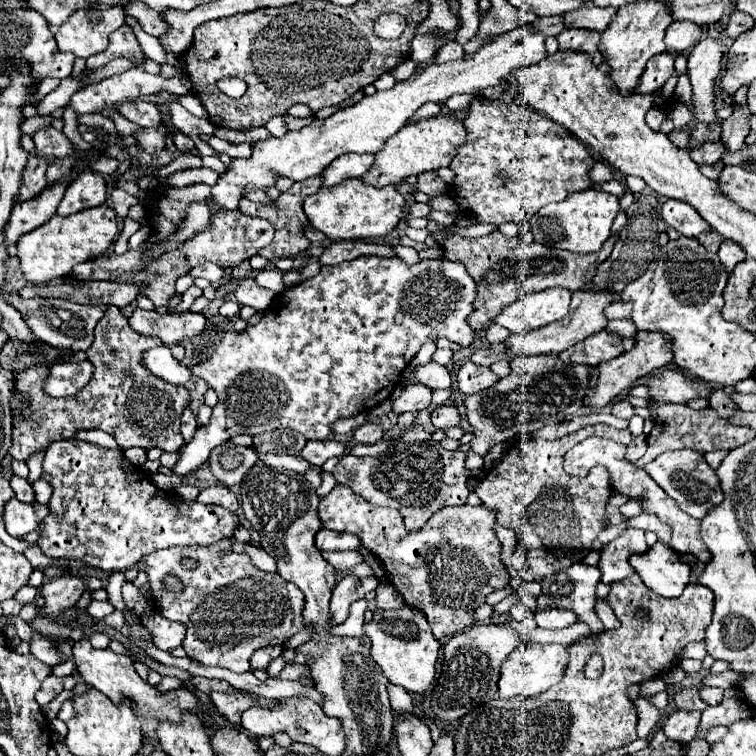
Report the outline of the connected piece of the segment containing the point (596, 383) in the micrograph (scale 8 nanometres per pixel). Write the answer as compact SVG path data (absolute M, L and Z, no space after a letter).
M637 331L635 335L635 347L631 351L625 351L617 359L611 359L607 363L601 363L601 369L595 369L589 377L589 395L583 397L583 407L589 411L603 411L605 405L609 405L619 393L625 393L631 389L641 377L649 375L653 369L665 367L671 363L671 339L665 335L653 333L653 331Z

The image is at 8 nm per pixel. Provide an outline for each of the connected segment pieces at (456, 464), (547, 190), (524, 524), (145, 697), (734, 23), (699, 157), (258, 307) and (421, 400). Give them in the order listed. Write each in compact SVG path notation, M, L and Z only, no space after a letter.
M423 425L403 431L401 437L391 441L387 451L375 457L343 455L333 475L337 483L351 487L367 501L381 507L395 507L403 515L407 531L419 531L435 511L447 505L463 505L469 495L465 453L443 449Z
M475 97L465 117L467 141L459 147L457 155L449 163L449 169L455 173L451 183L451 195L457 201L459 209L469 213L477 223L501 225L515 221L517 225L527 223L541 207L553 201L563 201L569 193L589 189L593 185L589 171L595 165L591 151L563 125L547 119L531 107L493 101L485 97Z
M591 425L555 441L525 439L517 443L475 489L483 505L495 511L497 523L517 533L517 541L527 553L527 567L539 579L567 569L571 563L583 561L591 551L593 539L605 527L605 505L611 495L607 467L597 465L583 479L571 477L563 471L563 455L569 447L593 435L613 439L621 445L629 445L633 441L629 429L619 431L609 425Z
M81 639L73 645L73 661L77 667L77 673L81 675L81 679L85 683L89 683L91 687L99 689L101 693L105 693L111 701L121 701L123 697L129 697L137 707L137 711L145 717L155 717L155 719L167 719L167 721L179 721L181 711L195 711L199 713L199 701L197 697L187 691L187 689L175 689L175 691L167 691L159 693L153 685L149 685L147 681L143 681L135 667L133 667L133 659L127 655L119 655L113 653L111 649L95 649L89 639Z
M733 11L731 13L731 17L729 17L729 23L727 23L727 27L725 27L725 37L729 39L727 43L731 43L733 39L737 39L741 33L745 33L747 29L751 29L755 25L755 19L751 17L751 15L747 15L747 13L743 13L743 11Z
M707 141L707 143L701 143L697 147L693 147L689 153L691 153L691 159L695 163L705 163L705 165L713 165L715 161L721 159L725 147L719 143L719 141Z
M247 277L247 279L243 279L243 281L239 283L239 287L237 287L237 291L235 291L235 297L237 297L237 301L239 301L241 305L249 305L249 307L253 307L255 311L265 311L265 309L271 305L275 293L273 293L271 289L259 287L253 277Z
M407 385L397 399L391 399L395 413L427 409L431 401L431 389L425 385Z

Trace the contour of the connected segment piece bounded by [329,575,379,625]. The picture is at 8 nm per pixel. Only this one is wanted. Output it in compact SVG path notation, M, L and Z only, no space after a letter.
M345 575L341 581L335 583L333 587L333 597L331 597L331 617L329 623L331 625L339 625L347 619L349 615L349 605L361 597L365 597L365 593L377 589L379 581L375 577L355 577L355 575Z

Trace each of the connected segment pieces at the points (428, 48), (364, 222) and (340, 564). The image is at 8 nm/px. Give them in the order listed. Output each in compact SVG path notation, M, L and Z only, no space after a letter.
M425 33L425 35L415 35L413 41L411 41L409 55L411 55L413 61L425 63L425 61L429 61L429 59L437 53L437 49L439 49L443 43L445 43L445 37L435 37L435 35L429 35L429 33Z
M361 177L341 181L335 187L321 187L303 201L303 209L315 229L331 239L375 239L387 235L403 215L405 199L395 185L373 187Z
M335 551L335 553L323 553L323 559L333 565L337 571L349 571L353 565L363 563L363 555L359 551Z

